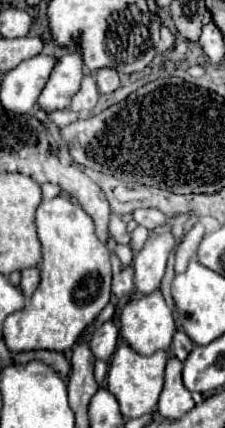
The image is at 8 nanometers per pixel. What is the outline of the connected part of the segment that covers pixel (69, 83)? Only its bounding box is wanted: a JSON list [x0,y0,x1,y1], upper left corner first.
[37,47,83,113]

